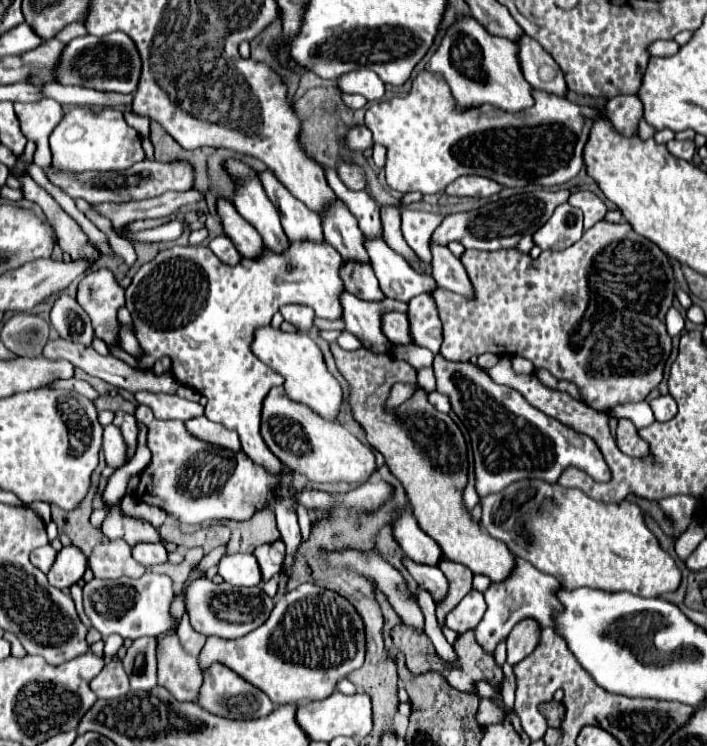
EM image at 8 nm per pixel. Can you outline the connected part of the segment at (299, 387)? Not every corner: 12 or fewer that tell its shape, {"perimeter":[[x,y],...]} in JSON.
{"perimeter":[[272,325],[250,347],[288,397],[336,419],[342,387],[308,335]]}

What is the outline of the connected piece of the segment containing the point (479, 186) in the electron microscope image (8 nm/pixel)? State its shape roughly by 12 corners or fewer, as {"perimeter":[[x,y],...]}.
{"perimeter":[[460,177],[446,187],[456,197],[490,197],[502,189],[484,177]]}

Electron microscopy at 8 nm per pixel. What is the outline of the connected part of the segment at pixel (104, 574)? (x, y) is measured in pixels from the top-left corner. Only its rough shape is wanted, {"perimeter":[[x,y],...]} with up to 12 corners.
{"perimeter":[[124,541],[96,545],[88,567],[98,579],[136,579],[146,567]]}

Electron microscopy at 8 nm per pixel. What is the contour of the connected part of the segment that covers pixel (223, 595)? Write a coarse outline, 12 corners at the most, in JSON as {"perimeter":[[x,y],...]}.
{"perimeter":[[194,581],[192,627],[238,639],[274,609],[260,585]]}

